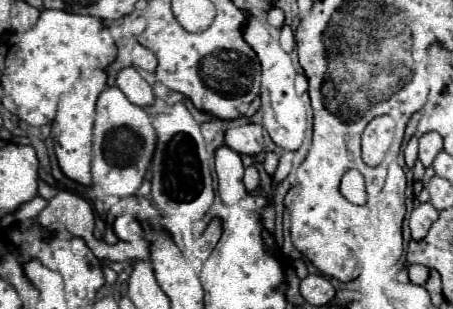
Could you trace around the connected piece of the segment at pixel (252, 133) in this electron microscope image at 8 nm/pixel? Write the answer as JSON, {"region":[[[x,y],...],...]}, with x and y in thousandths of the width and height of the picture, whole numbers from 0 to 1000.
{"region":[[[545,401],[545,408],[523,408],[501,421],[497,466],[519,485],[523,498],[541,498],[563,511],[567,498],[581,492],[581,414],[572,401]]]}

